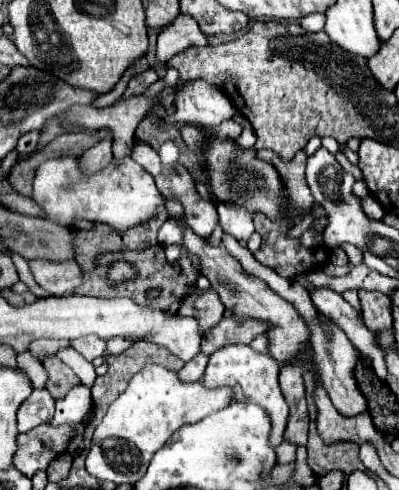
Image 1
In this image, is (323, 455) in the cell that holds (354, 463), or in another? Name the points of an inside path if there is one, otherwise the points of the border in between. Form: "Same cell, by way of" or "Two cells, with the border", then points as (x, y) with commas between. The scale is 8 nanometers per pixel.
Same cell, by way of (336, 464)

